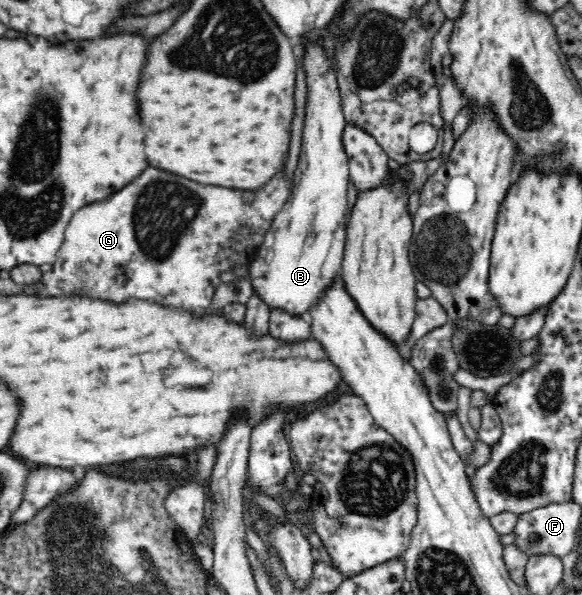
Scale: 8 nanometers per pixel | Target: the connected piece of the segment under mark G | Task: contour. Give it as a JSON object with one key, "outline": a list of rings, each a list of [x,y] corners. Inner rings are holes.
{"outline":[[[146,168],[126,188],[75,212],[56,262],[44,269],[36,286],[24,287],[23,294],[75,295],[114,304],[134,298],[202,316],[222,282],[220,274],[231,271],[232,266],[249,266],[289,196],[284,168],[252,192],[202,186]]]}

